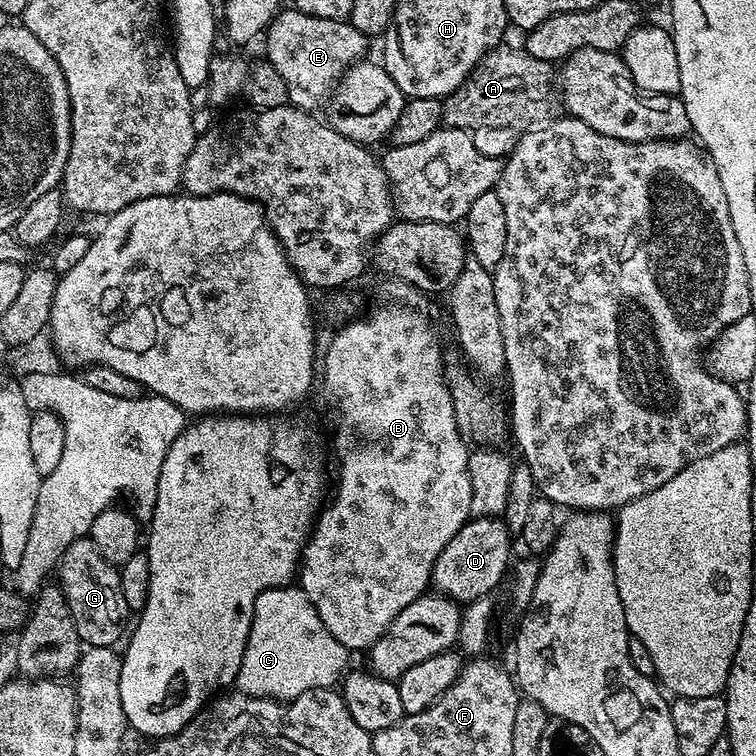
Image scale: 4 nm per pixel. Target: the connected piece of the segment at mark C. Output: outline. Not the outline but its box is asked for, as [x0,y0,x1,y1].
[235,586,349,702]

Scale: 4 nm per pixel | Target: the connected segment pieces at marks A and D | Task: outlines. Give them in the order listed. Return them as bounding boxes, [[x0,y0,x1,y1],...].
[[443,47,562,134],[432,516,513,602]]

